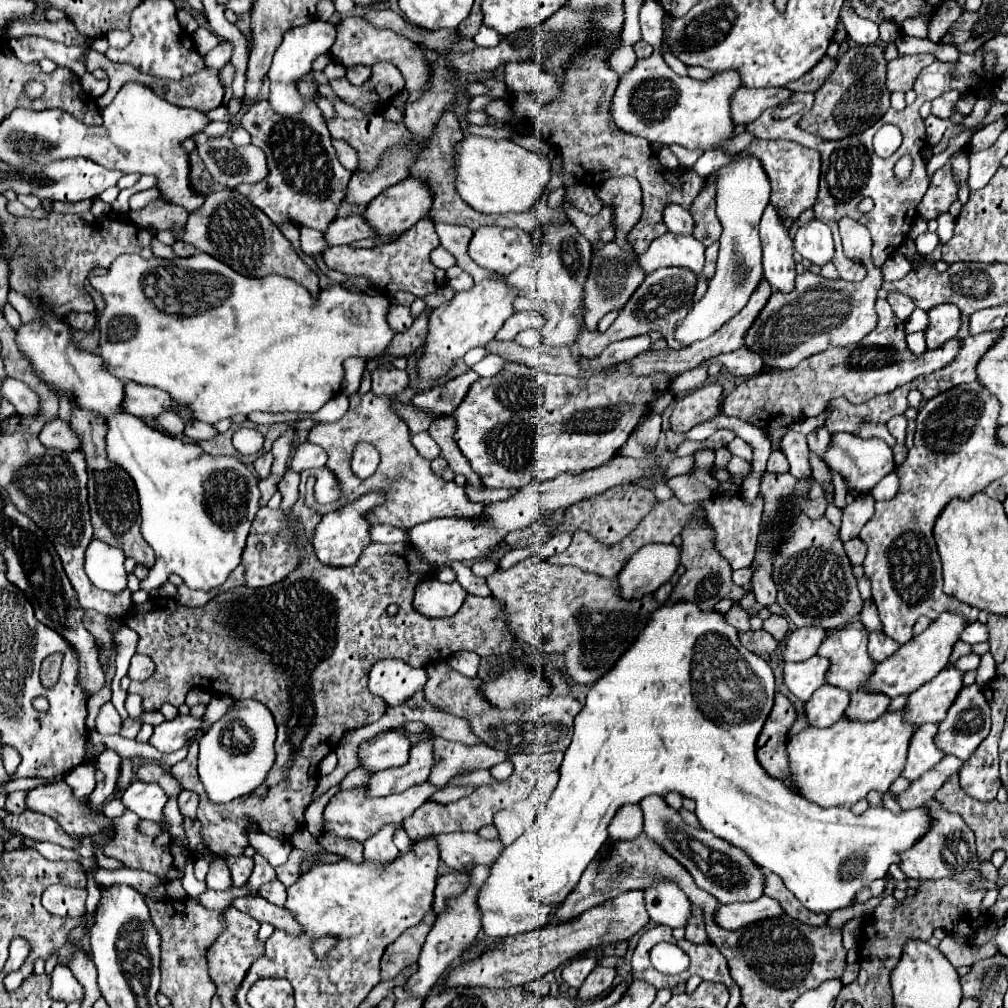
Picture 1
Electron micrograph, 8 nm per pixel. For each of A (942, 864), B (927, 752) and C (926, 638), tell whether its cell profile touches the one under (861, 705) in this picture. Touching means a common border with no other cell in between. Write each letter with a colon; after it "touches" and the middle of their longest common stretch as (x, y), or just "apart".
A: apart
B: apart
C: touches (877, 691)

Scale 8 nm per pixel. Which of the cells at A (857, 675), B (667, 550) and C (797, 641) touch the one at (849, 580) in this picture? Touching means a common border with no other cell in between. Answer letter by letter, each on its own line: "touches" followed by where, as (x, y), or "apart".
A: touches (843, 625)
B: apart
C: touches (814, 626)

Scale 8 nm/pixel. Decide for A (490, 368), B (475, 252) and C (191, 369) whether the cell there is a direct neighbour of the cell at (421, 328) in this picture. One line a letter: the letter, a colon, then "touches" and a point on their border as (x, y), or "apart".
A: apart
B: apart
C: touches (390, 343)

